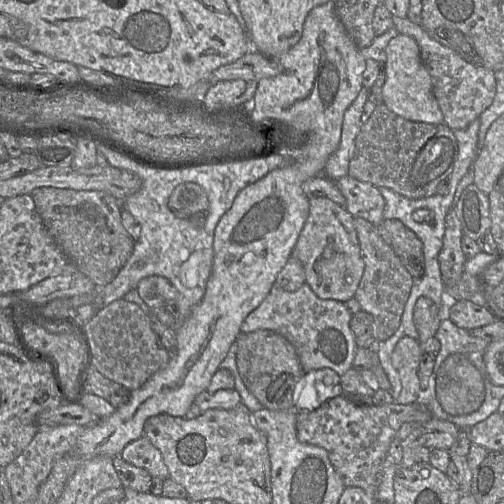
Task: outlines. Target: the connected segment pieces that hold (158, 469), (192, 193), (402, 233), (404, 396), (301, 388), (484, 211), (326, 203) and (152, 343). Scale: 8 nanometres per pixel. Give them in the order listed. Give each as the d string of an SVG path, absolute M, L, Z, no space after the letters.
M145 436L129 443L119 456L133 466L145 469L152 478L169 477L169 470L161 452Z
M186 182L175 187L169 197L168 207L176 217L202 227L208 216L209 200L200 185Z
M383 219L376 229L384 242L391 247L413 278L420 278L425 271L422 241L400 220Z
M409 336L402 337L395 345L391 362L399 374L402 389L393 403L412 404L422 399L418 368L423 353L419 342Z
M330 368L306 372L297 382L293 393L293 409L313 411L323 403L343 394L340 376Z
M474 183L462 192L457 204L456 214L462 225L462 233L473 240L490 231L490 203L488 194L482 192Z
M326 197L309 198L309 216L291 256L302 263L305 283L320 299L346 302L354 297L364 271L354 216Z
M124 298L99 310L83 329L92 352L93 367L104 377L121 384L129 391L142 387L169 363L172 355L153 331L148 309Z

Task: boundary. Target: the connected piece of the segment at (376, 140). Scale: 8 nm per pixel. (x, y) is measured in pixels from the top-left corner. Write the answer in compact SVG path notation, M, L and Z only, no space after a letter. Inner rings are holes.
M384 104L376 106L368 121L362 125L354 143L348 175L375 187L386 187L410 199L436 194L436 187L452 173L458 156L458 144L454 132L445 123L428 124L413 122L390 111Z

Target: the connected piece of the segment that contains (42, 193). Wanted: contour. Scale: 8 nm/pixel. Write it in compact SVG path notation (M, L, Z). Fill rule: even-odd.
M39 187L32 191L36 210L58 247L97 287L109 284L126 264L134 240L122 224L122 202L101 191Z

